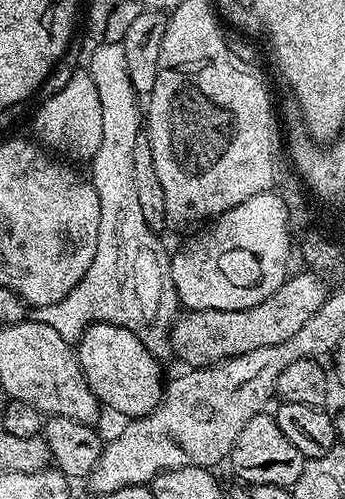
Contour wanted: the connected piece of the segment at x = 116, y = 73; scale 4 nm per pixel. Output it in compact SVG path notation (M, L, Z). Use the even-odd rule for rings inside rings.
M122 42L98 44L91 54L91 63L85 66L88 74L93 76L93 84L97 84L97 97L101 100L101 148L97 148L94 158L90 159L90 182L95 185L97 200L101 204L101 228L97 228L97 256L93 256L93 264L89 264L89 272L81 276L81 280L65 296L65 300L57 300L57 304L36 306L33 310L34 321L55 326L57 332L67 334L67 322L108 322L121 328L129 328L141 344L156 356L168 353L171 345L171 324L181 310L181 303L171 275L171 260L168 251L163 251L159 243L160 235L145 224L145 215L141 212L141 203L137 201L137 187L133 185L133 148L137 145L137 136L141 132L141 98L135 93L129 80L129 68L125 68L125 48Z

